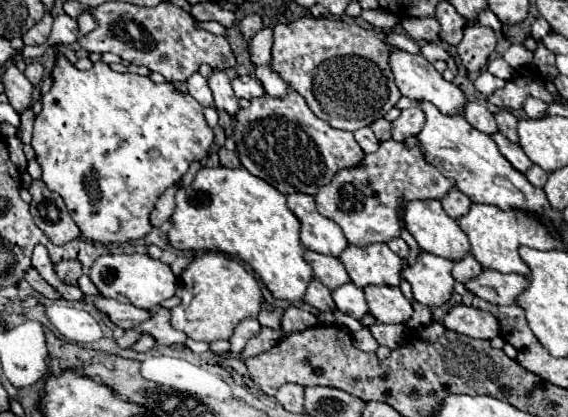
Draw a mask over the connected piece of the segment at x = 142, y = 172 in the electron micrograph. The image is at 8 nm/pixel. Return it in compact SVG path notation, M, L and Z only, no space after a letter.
M59 59L53 67L53 85L41 103L43 111L35 117L31 139L35 159L43 169L41 179L63 197L81 235L97 243L145 237L153 229L149 213L159 195L179 183L193 161L203 161L213 143L213 129L203 117L203 107L189 93L179 91L173 83L153 83L149 77L117 73L103 61L81 71L67 59Z

